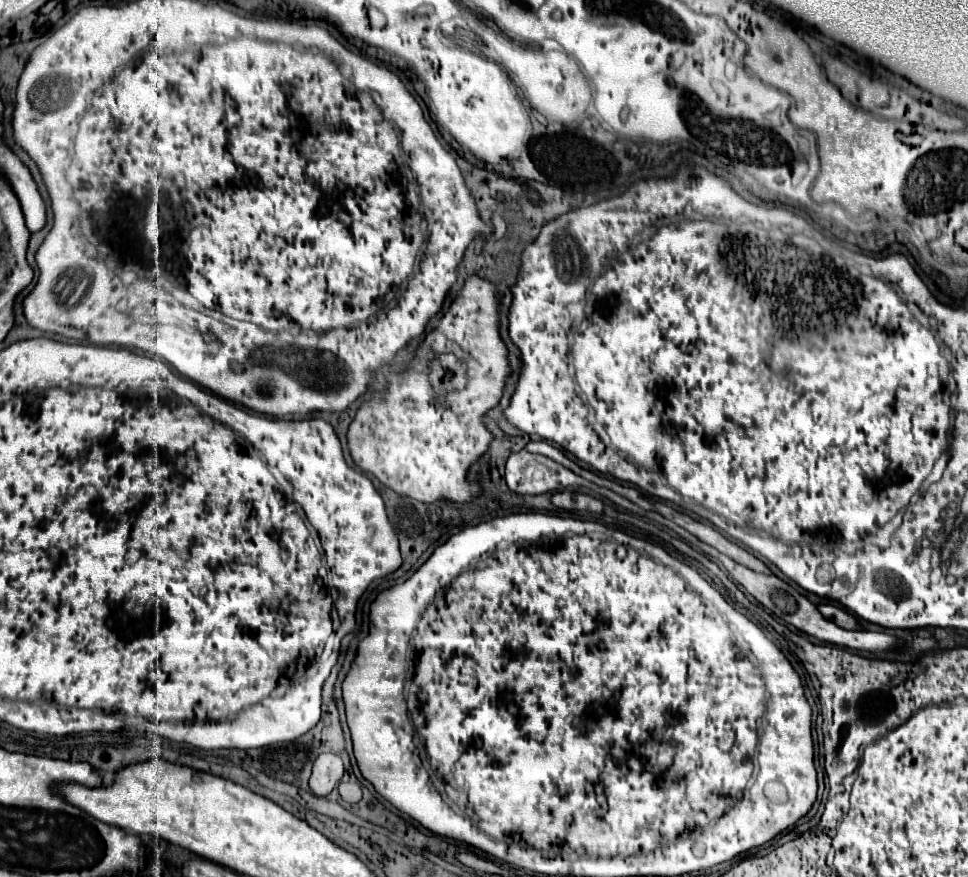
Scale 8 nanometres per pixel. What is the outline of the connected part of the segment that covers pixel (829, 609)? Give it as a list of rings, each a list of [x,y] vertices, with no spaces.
[[[822,603],[822,605],[818,605],[818,611],[820,611],[826,619],[834,621],[834,623],[836,623],[838,627],[842,627],[842,629],[862,629],[862,627],[856,623],[856,619],[854,619],[848,611],[844,611],[844,609],[840,609],[840,607]]]

